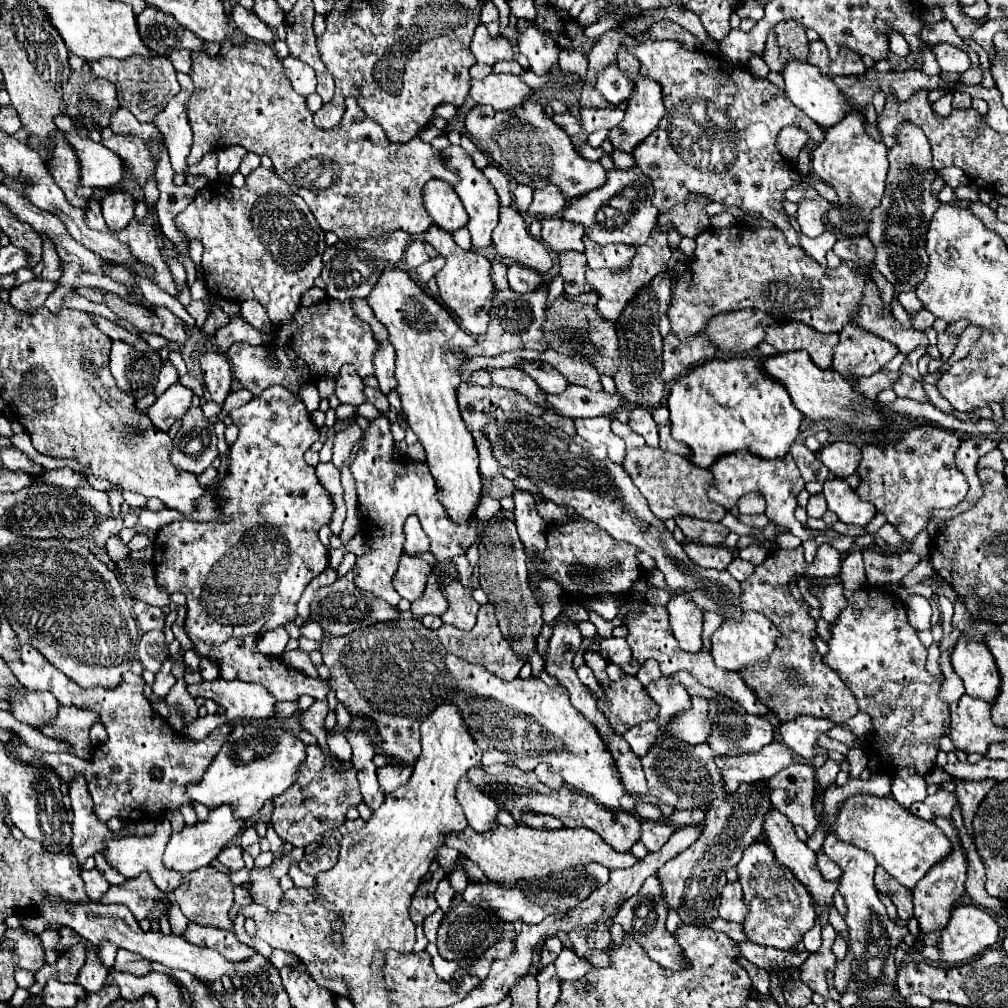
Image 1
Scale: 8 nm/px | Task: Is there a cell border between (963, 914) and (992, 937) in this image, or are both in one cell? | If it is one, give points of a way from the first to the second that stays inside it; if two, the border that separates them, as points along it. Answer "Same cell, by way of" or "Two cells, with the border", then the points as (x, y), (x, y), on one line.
Same cell, by way of (969, 923)

